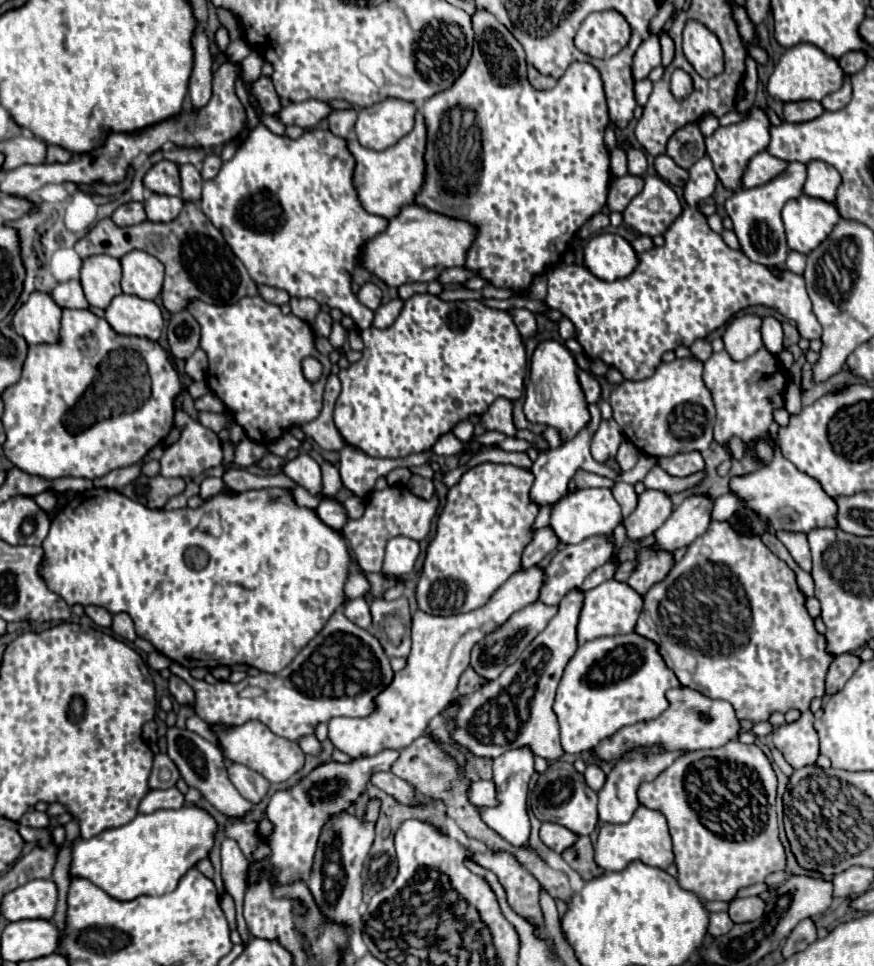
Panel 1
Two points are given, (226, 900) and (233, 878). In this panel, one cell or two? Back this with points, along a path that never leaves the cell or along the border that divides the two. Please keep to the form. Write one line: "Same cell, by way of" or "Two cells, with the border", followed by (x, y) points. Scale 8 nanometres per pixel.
Two cells, with the border (226, 893), (230, 894), (230, 896), (232, 896), (235, 902), (237, 930)

